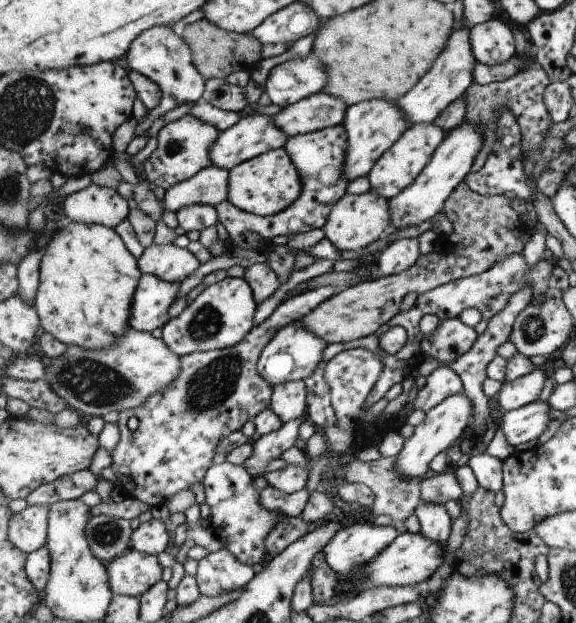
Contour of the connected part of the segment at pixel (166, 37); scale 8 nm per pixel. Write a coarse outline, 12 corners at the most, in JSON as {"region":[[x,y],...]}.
{"region":[[171,26],[131,44],[123,63],[163,93],[135,135],[181,104],[197,104],[206,80]]}

